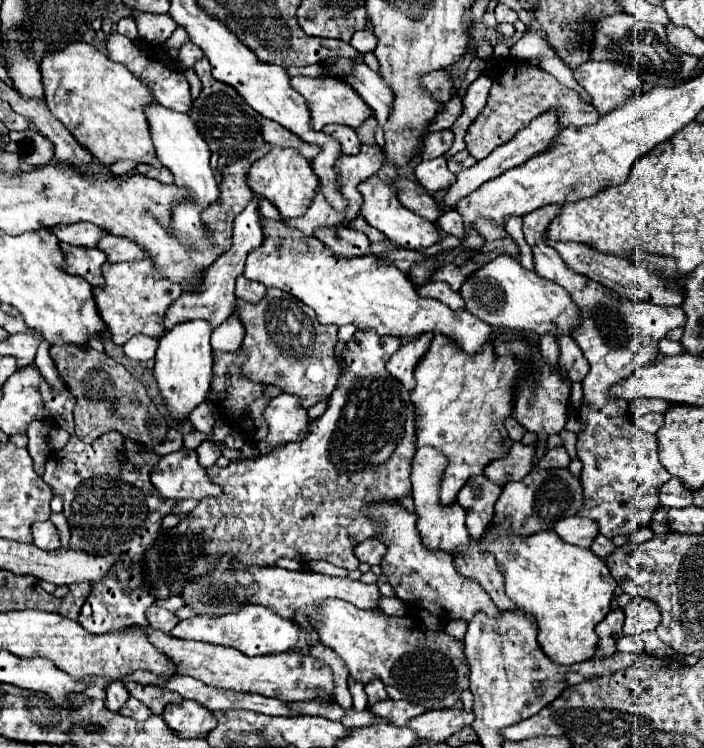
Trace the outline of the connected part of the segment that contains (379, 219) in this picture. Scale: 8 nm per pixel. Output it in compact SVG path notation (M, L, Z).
M383 165L381 171L379 171L375 177L371 177L369 181L365 181L365 183L359 185L359 193L363 195L361 215L365 217L365 221L367 221L371 227L375 227L375 229L379 229L381 233L385 233L389 241L393 241L395 245L401 245L401 247L405 247L405 249L425 249L425 247L431 247L431 245L439 243L441 233L439 233L439 229L435 227L435 223L431 223L431 221L427 221L427 219L415 215L413 211L405 209L405 207L397 201L395 189L393 189L391 185L385 185L385 179L387 179L387 177L393 177L393 175L397 175L395 167Z

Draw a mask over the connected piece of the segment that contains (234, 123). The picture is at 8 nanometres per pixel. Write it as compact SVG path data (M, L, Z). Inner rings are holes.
M203 57L201 61L197 61L197 65L193 69L195 69L197 77L201 79L203 87L201 87L201 95L193 101L189 117L197 125L197 131L209 145L211 153L225 155L229 161L239 161L241 157L247 157L253 149L261 149L261 145L267 145L265 139L261 137L261 125L257 121L257 117L259 117L257 111L251 109L249 105L245 105L243 97L239 93L235 93L235 89L231 85L225 85L211 77L209 61Z

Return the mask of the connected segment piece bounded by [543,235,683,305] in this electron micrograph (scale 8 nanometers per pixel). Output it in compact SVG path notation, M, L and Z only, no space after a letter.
M543 235L543 241L557 249L559 255L563 257L563 261L577 273L587 275L589 279L613 289L615 293L619 293L621 297L629 297L633 301L647 301L647 303L655 303L655 305L681 305L683 303L683 293L675 287L669 285L665 281L661 281L661 277L653 275L647 267L631 261L631 259L623 259L623 257L615 257L609 253L601 253L585 243L563 243L563 241L553 241L547 235Z

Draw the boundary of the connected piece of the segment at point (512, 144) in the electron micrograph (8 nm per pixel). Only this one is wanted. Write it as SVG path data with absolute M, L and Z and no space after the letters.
M555 111L543 113L541 117L533 119L525 129L521 129L521 133L517 133L517 137L513 137L513 141L507 141L505 145L497 147L487 159L477 161L477 165L475 165L473 169L465 169L465 171L457 173L457 181L445 191L443 205L445 205L445 207L455 207L461 199L465 199L469 193L473 193L473 191L475 191L477 187L481 187L483 183L487 183L487 181L491 181L491 179L503 175L503 173L509 171L511 167L519 167L519 165L523 165L529 157L543 153L543 151L549 147L549 143L553 141L553 137L555 137L559 131L561 131L561 127L557 125Z

